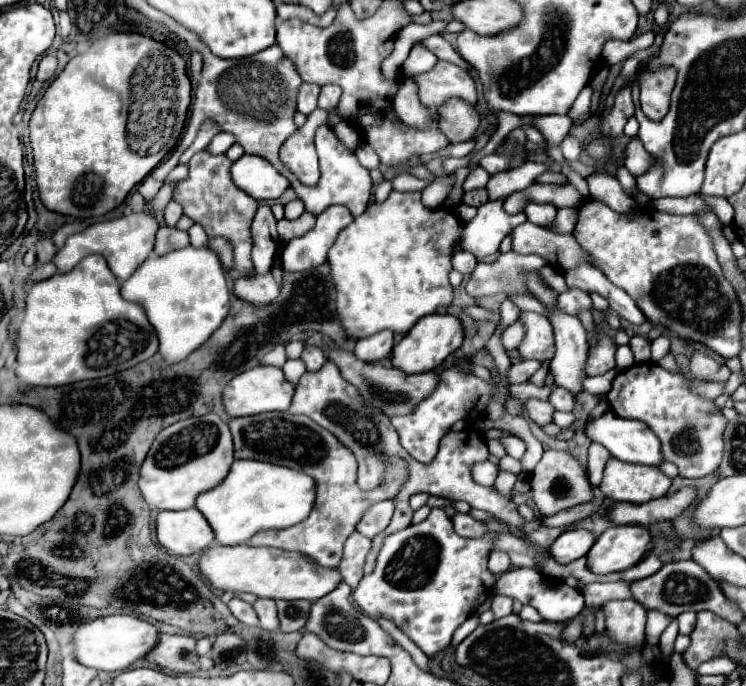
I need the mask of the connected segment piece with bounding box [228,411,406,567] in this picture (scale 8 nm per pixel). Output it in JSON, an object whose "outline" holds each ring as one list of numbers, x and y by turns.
{"outline":[[286,411,284,413,260,413,260,415,230,419,228,425,230,425,232,437,234,437,236,459,256,459,256,461,286,465,286,467,292,467,292,469,302,469,304,473,308,473,316,479,316,503,314,503,314,509,312,509,310,517,306,521,290,527,290,529,258,533,248,543,252,547,276,547,276,549,284,549,284,551,298,551,302,555,310,555,310,559,314,559,318,565,338,567,340,559,342,559,344,541,356,531,356,525,362,519,364,511,378,501,392,499,394,493,398,493,398,489,402,487,402,481,406,481,406,463,398,461,398,457,394,457,394,461,390,461,390,467,386,471,386,481,378,489,372,489,368,493,362,491,356,483,356,459,350,453,350,449,346,449,330,431,322,429,318,423,314,423,306,415,292,415,292,413,286,413]]}

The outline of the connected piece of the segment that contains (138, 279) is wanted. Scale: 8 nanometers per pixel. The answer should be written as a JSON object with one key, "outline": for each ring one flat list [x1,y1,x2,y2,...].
{"outline":[[184,247,160,257,148,257,124,283,122,295,146,309,148,321,160,339,158,353,168,365,184,361,208,341,230,309,230,289,220,257,208,247]]}

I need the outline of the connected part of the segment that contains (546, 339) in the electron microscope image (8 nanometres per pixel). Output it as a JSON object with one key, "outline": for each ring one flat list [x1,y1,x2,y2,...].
{"outline":[[520,312,518,320,525,327,524,339,518,347,520,355,524,359,538,361,553,358,555,353,553,328,549,319,535,312]]}

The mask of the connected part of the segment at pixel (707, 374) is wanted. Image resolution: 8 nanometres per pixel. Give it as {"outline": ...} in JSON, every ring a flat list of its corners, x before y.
{"outline":[[694,351,692,361,690,361,690,371,696,377,702,377,704,381,716,381,716,383,726,383,730,377,730,371,726,365,714,361,702,351]]}

